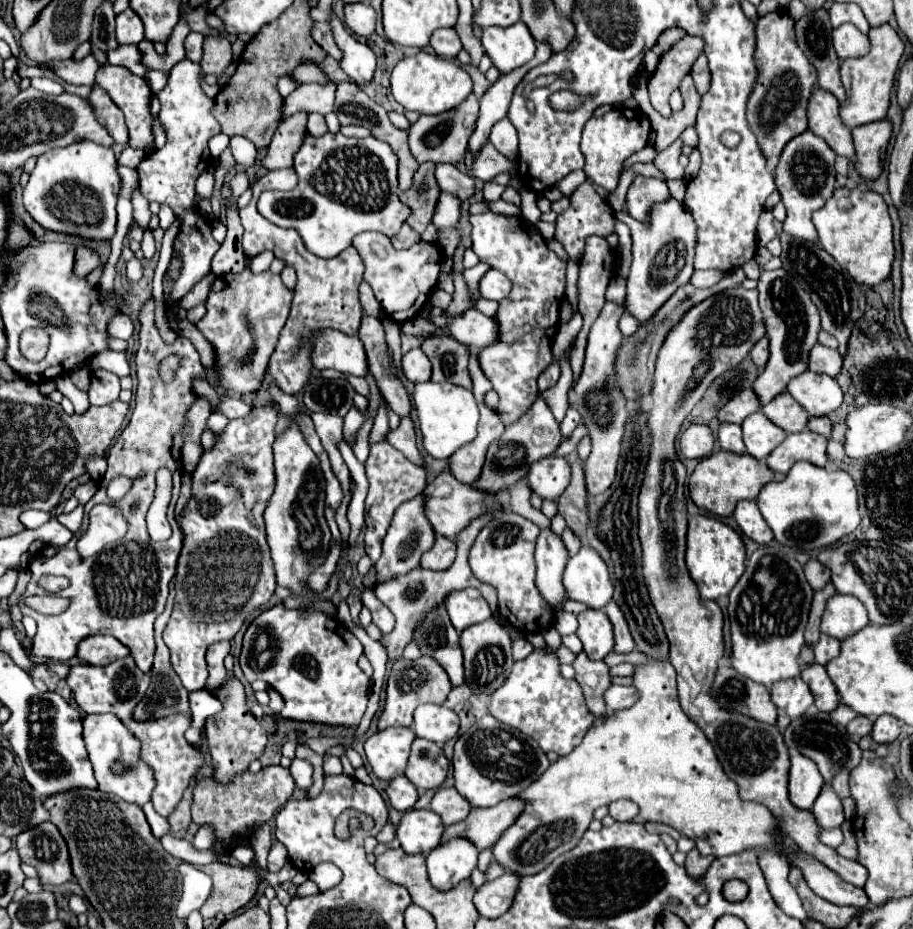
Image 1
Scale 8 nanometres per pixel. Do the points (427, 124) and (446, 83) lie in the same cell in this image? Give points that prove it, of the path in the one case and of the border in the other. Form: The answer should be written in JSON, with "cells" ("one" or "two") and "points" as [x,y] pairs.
{"cells":"two","points":[[421,114],[439,115],[440,113],[445,113],[457,107],[462,101],[467,100],[470,93],[473,93]]}

